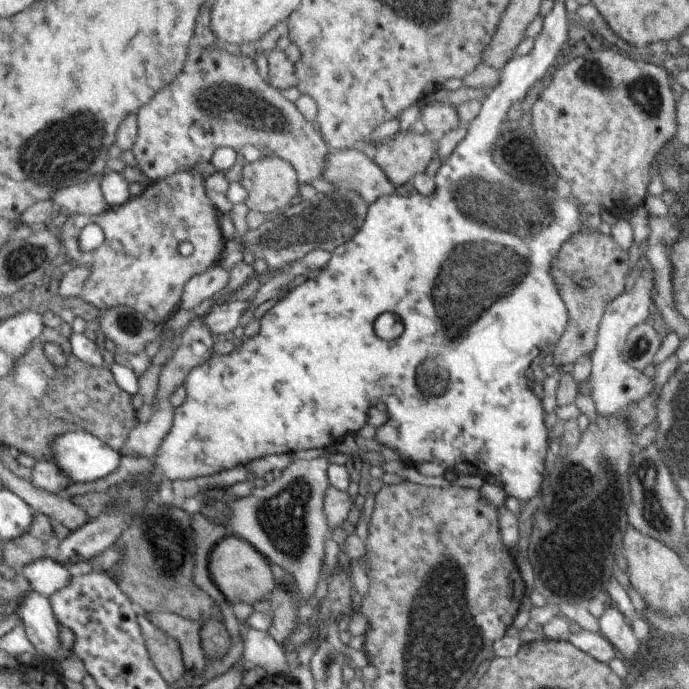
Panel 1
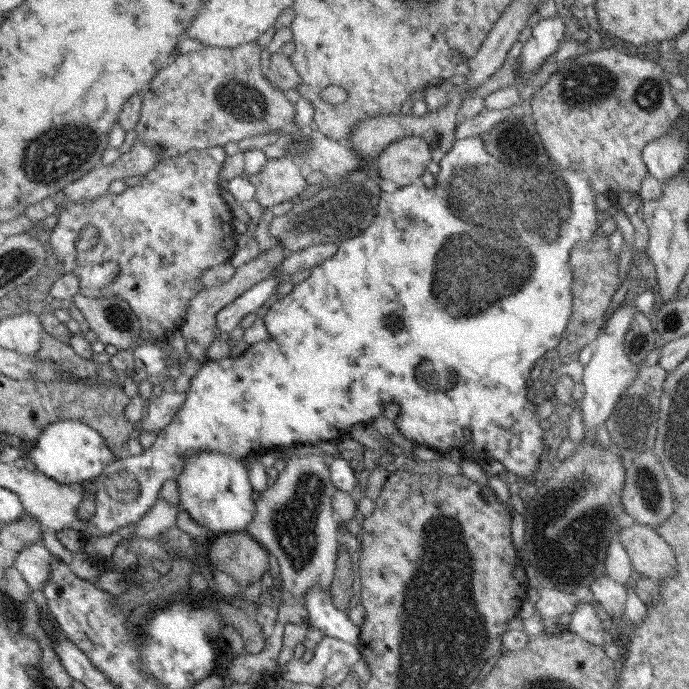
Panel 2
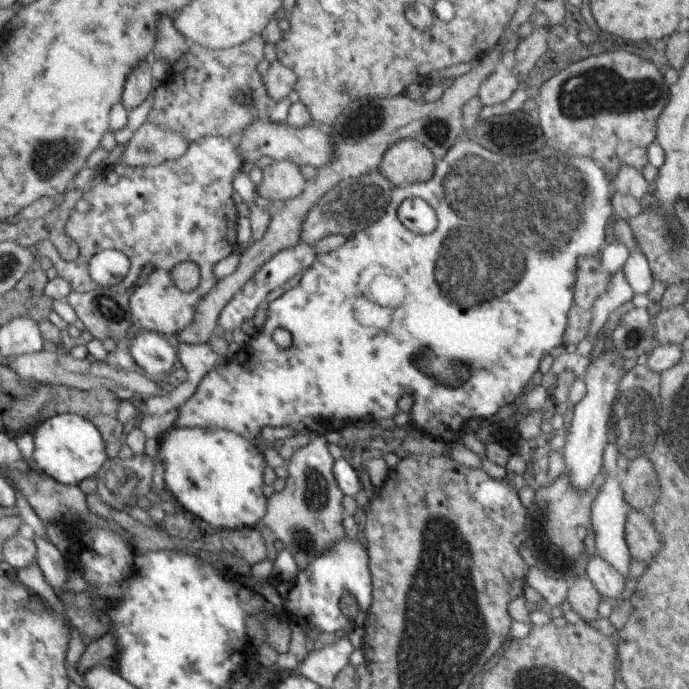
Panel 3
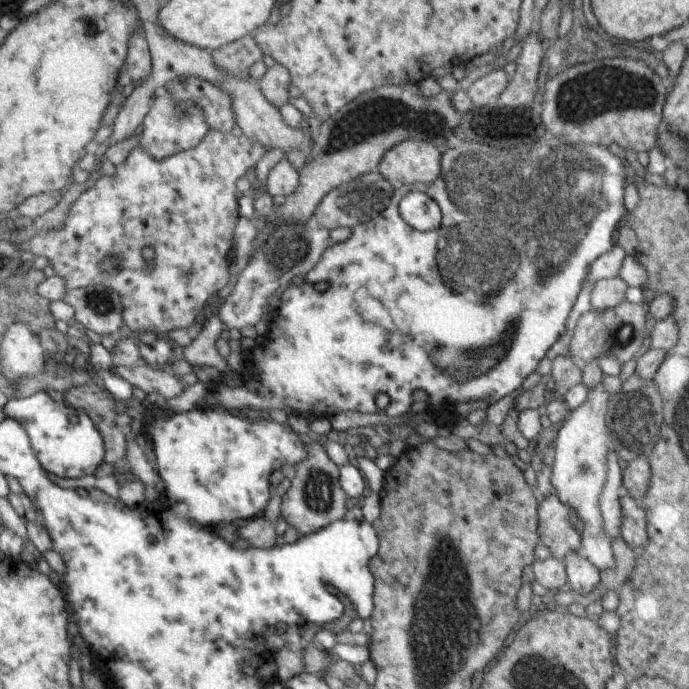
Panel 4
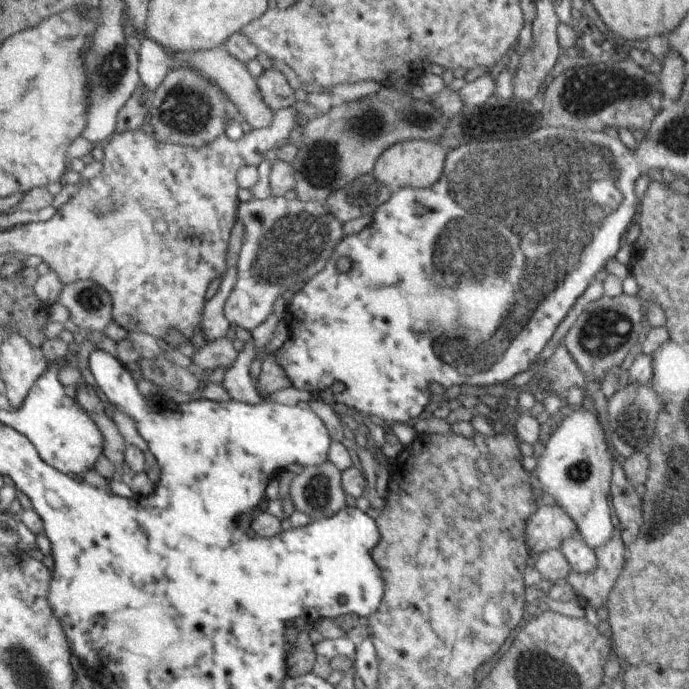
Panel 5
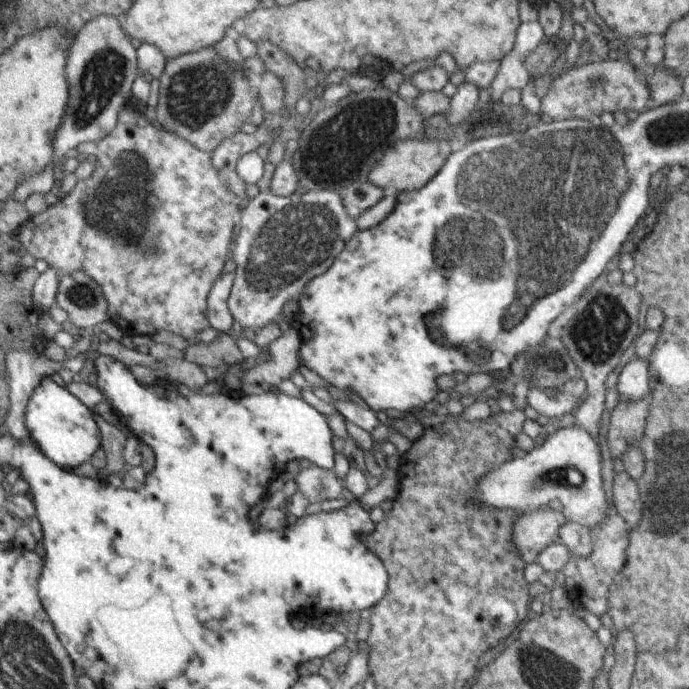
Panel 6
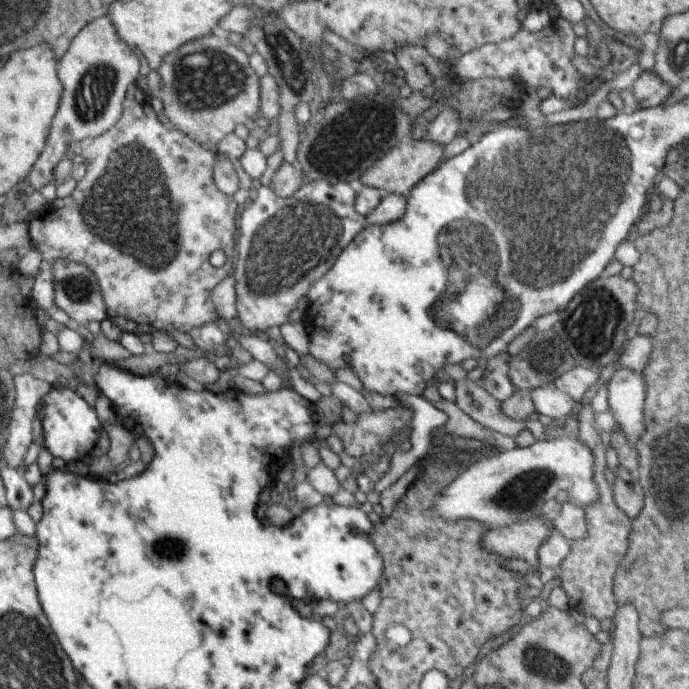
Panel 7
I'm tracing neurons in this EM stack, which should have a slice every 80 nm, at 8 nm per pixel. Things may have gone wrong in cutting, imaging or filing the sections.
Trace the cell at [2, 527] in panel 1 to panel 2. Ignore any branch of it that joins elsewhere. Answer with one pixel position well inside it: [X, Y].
[7, 508]

